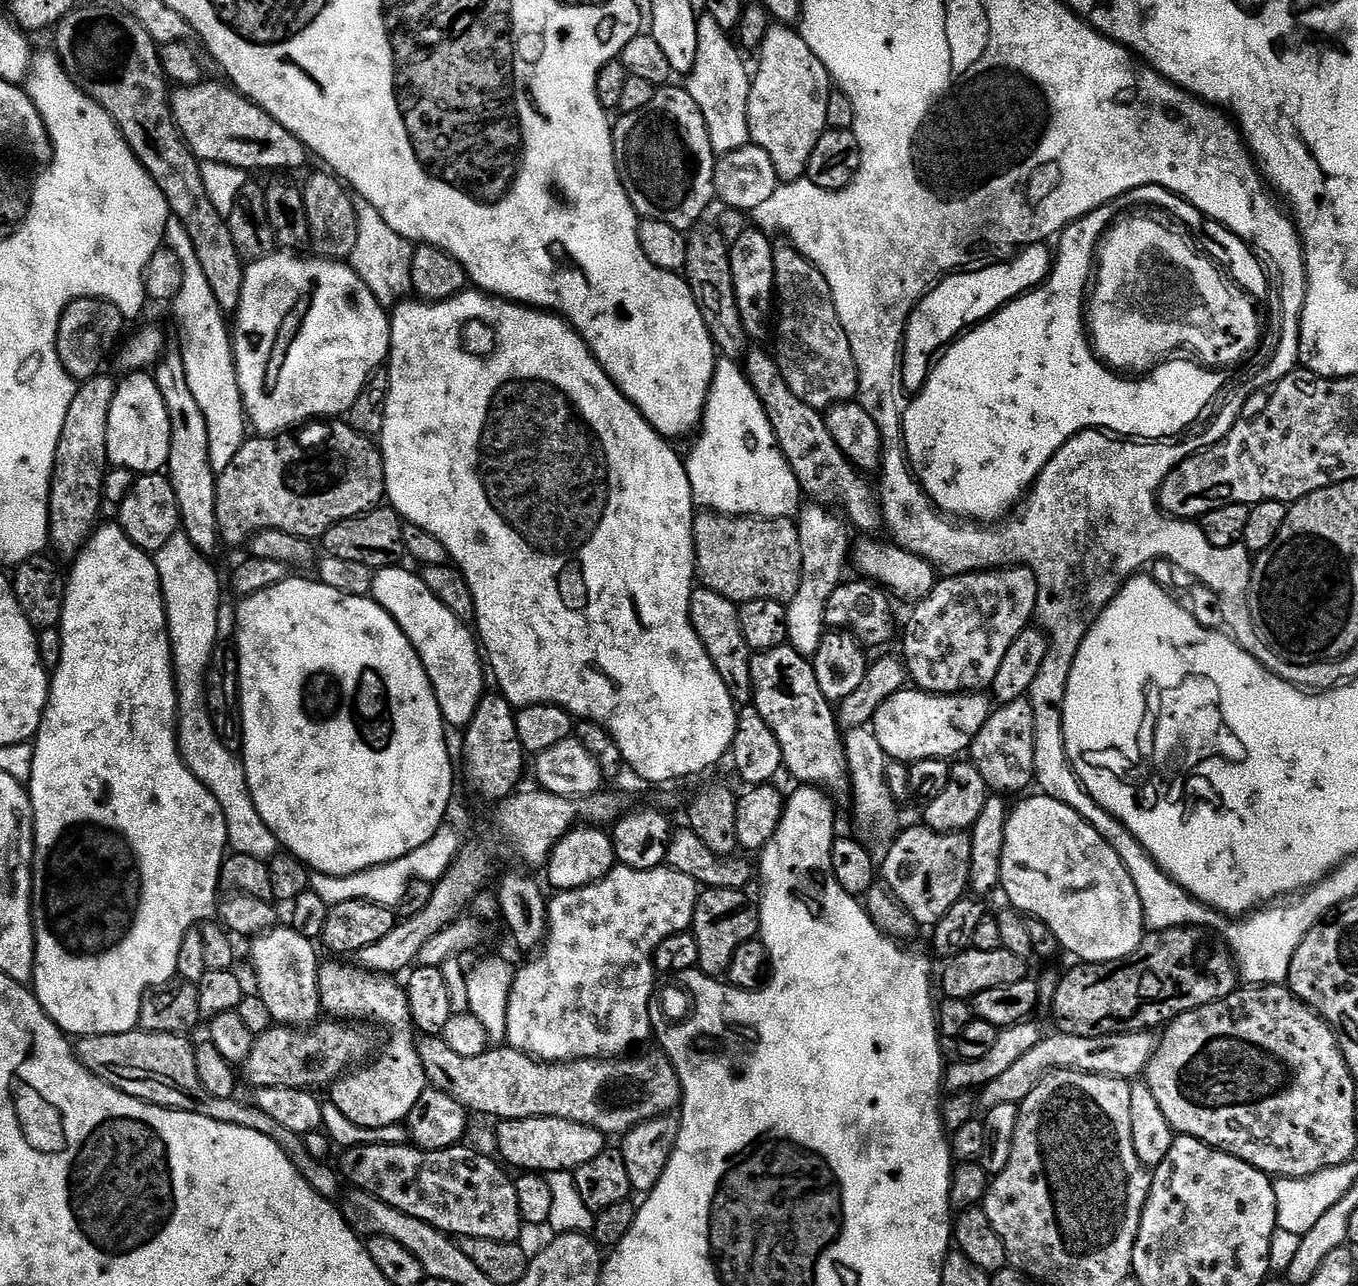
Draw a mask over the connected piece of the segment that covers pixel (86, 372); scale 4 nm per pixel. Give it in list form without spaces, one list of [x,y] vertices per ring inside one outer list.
[[[75,300],[62,314],[58,326],[58,358],[77,382],[101,375],[104,355],[117,347],[116,339],[126,324],[126,318],[111,300]]]

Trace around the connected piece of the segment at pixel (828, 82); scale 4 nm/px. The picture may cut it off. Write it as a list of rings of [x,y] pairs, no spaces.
[[[773,23],[760,43],[760,69],[752,76],[748,103],[751,143],[766,150],[776,166],[781,181],[799,180],[807,173],[810,156],[818,140],[829,131],[828,111],[834,81],[826,66],[810,50],[795,27]]]

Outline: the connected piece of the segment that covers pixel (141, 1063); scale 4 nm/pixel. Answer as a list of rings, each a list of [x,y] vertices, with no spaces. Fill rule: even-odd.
[[[133,1030],[122,1034],[102,1034],[101,1036],[81,1036],[75,1041],[74,1051],[76,1056],[84,1063],[86,1070],[90,1070],[98,1078],[106,1076],[110,1068],[106,1066],[130,1066],[130,1068],[142,1068],[142,1070],[156,1070],[160,1074],[166,1074],[174,1078],[178,1084],[200,1092],[202,1098],[206,1098],[208,1108],[200,1108],[202,1115],[206,1118],[214,1118],[214,1122],[226,1122],[234,1126],[242,1126],[246,1130],[258,1130],[258,1134],[266,1134],[266,1138],[273,1140],[277,1146],[290,1158],[290,1162],[296,1160],[296,1152],[300,1148],[307,1148],[305,1137],[294,1134],[294,1130],[286,1130],[286,1126],[270,1118],[260,1108],[248,1104],[236,1104],[233,1099],[225,1104],[214,1102],[214,1098],[208,1098],[205,1088],[196,1088],[198,1078],[198,1066],[196,1065],[196,1050],[193,1041],[188,1041],[187,1035],[166,1034],[165,1032],[145,1032],[143,1030]]]

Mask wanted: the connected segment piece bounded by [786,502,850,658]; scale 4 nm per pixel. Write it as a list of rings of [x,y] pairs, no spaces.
[[[815,502],[805,503],[801,507],[798,513],[798,527],[802,542],[802,578],[798,590],[786,604],[788,643],[794,650],[811,658],[815,656],[826,631],[826,602],[830,602],[830,594],[834,594],[834,590],[841,584],[843,576],[840,575],[844,572],[844,563],[847,560],[849,563],[850,560],[849,529],[835,511]]]

